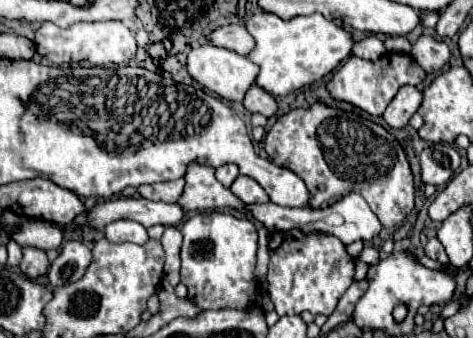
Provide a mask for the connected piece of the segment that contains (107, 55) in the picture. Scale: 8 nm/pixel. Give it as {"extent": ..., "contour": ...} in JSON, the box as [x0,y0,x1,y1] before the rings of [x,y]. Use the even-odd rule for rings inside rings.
{"extent":[35,21,137,67],"contour":[[[95,21],[95,23],[75,23],[67,29],[57,27],[55,23],[41,23],[35,33],[35,47],[37,53],[53,61],[55,65],[61,63],[89,62],[95,67],[111,67],[129,63],[137,53],[137,41],[131,29],[127,29],[121,21]]]}

